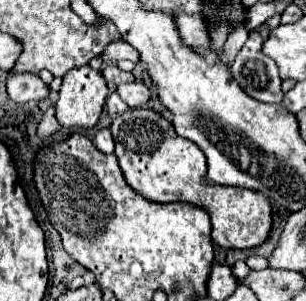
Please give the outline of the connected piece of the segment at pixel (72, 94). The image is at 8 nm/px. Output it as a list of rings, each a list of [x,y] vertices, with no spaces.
[[[89,65],[71,69],[71,73],[65,73],[59,89],[57,121],[69,131],[91,129],[99,121],[107,95],[109,89],[101,71]]]

